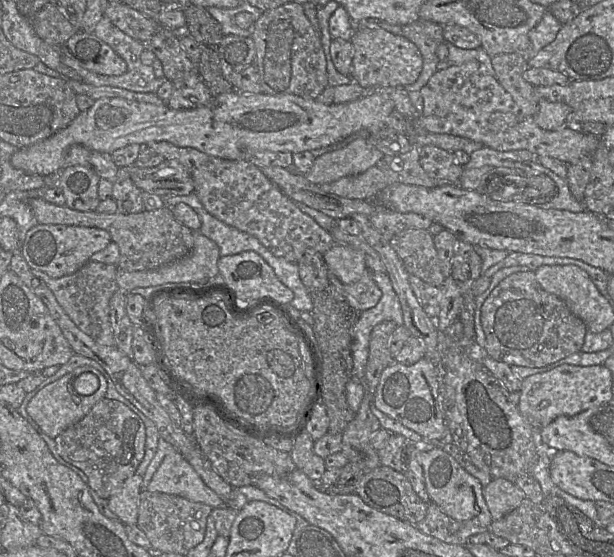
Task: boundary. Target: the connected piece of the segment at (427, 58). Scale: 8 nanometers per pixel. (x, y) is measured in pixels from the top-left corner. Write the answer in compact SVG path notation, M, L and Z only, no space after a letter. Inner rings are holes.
M418 19L406 25L389 24L385 21L379 21L376 24L390 33L407 38L419 49L423 58L422 71L413 84L404 88L407 92L420 91L437 71L437 64L440 60L436 50L445 41L443 26L424 19Z

